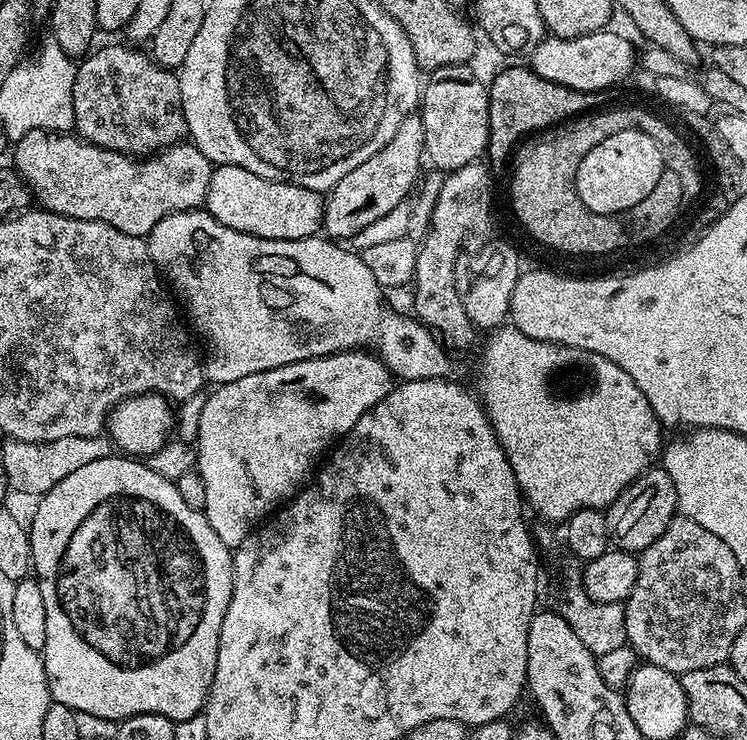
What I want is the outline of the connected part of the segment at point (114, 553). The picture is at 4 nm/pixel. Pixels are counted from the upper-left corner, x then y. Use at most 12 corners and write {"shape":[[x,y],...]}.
{"shape":[[143,459],[39,497],[53,701],[201,715],[233,549]]}

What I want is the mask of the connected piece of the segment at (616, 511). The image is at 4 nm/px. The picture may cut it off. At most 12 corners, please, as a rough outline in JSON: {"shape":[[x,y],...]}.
{"shape":[[647,468],[606,509],[608,539],[645,552],[678,515],[674,482]]}

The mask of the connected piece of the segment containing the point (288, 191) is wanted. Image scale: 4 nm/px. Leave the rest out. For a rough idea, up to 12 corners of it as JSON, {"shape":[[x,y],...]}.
{"shape":[[217,164],[206,211],[267,240],[317,235],[325,197]]}

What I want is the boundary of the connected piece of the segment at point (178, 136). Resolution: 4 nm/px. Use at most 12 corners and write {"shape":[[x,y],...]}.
{"shape":[[97,47],[74,78],[74,132],[143,158],[188,136],[180,77]]}

